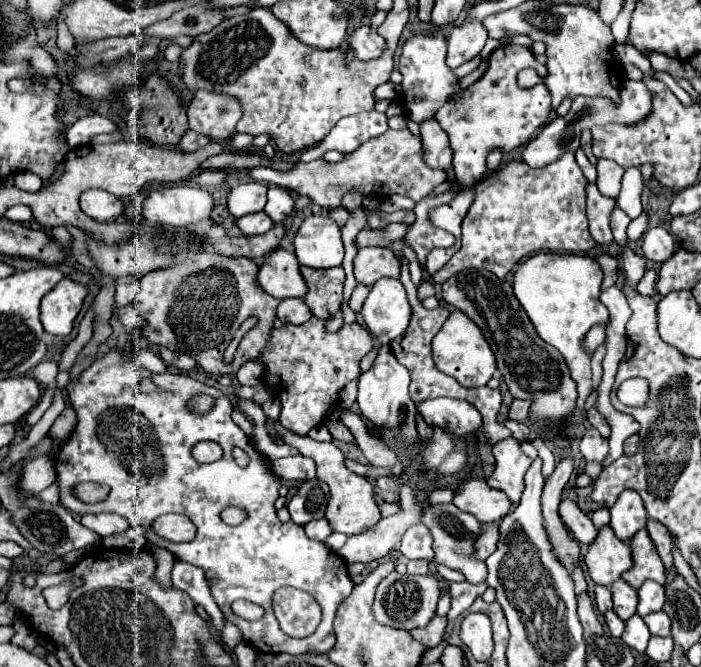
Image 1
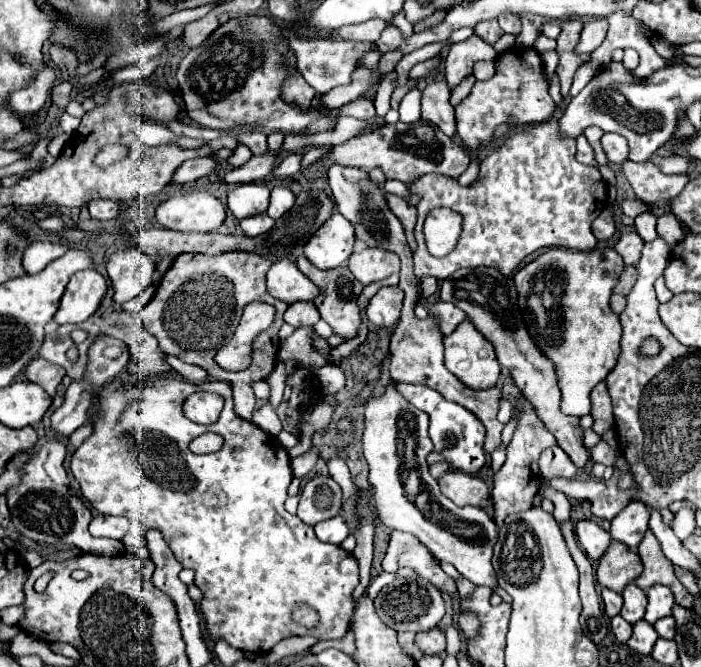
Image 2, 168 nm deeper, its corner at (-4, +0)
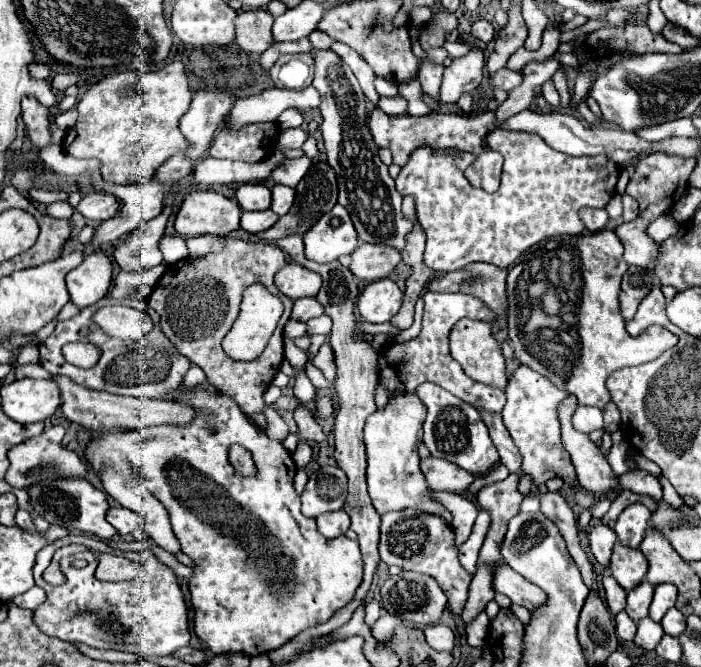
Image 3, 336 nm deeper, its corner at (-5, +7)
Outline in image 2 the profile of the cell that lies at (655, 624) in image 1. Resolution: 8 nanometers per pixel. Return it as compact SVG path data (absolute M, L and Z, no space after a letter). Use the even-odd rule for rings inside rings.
M663 617L653 627L659 633L659 637L663 637L663 639L673 639L675 637L675 619L673 617Z

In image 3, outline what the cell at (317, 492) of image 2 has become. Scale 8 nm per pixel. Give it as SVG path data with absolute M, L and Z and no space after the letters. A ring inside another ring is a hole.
M322 466L310 474L302 494L302 514L316 518L340 510L346 500L346 474L338 466Z

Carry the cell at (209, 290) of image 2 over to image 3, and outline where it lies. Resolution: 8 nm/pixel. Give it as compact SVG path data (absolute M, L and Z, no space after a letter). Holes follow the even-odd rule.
M224 238L224 252L210 252L208 256L200 258L184 258L176 264L170 264L164 272L164 276L154 286L152 296L148 298L150 308L154 308L160 314L160 328L168 340L180 350L192 364L200 366L208 382L232 396L244 414L262 414L264 412L264 392L268 384L272 382L272 376L278 372L280 362L276 364L262 364L262 358L254 360L256 368L254 372L246 372L246 362L236 362L228 358L220 346L220 340L226 336L226 332L232 328L238 310L240 310L240 298L242 290L250 284L264 284L272 294L276 294L284 302L284 314L280 318L280 328L272 334L270 348L282 352L282 330L286 320L290 318L292 300L284 298L284 294L278 292L274 286L274 274L284 268L286 254L276 244L264 244L264 242L246 242L240 238Z

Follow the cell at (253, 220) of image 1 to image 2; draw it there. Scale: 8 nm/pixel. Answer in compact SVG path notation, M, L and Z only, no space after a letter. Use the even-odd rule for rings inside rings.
M265 213L263 215L255 215L255 217L247 217L247 219L241 221L241 229L249 237L257 237L261 233L267 233L273 225L275 225L275 221Z

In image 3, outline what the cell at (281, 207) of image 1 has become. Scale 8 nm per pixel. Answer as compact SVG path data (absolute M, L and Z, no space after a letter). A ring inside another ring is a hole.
M276 184L272 188L272 210L278 214L278 216L284 216L290 206L294 202L294 188L290 186L282 186L282 184Z

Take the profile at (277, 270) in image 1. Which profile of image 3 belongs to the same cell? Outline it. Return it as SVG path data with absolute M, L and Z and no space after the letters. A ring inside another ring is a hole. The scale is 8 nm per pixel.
M288 262L280 272L276 272L274 284L284 296L298 300L298 298L306 298L306 296L316 296L322 286L322 278L320 278L320 274L300 266L296 262Z

